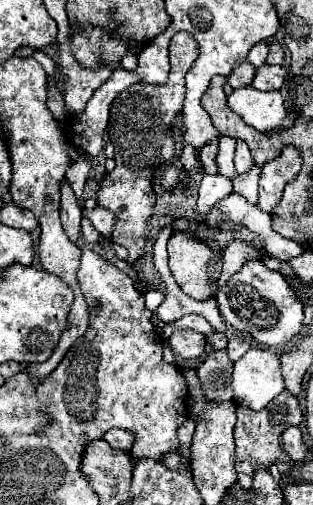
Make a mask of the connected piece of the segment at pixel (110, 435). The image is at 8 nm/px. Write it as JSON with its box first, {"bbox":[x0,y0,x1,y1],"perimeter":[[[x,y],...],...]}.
{"bbox":[104,429,134,451],"perimeter":[[[110,429],[104,439],[116,447],[116,449],[124,449],[124,451],[130,451],[132,449],[132,443],[134,443],[134,433],[128,431],[128,429]]]}

